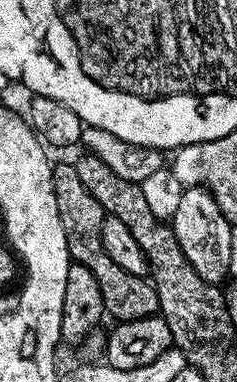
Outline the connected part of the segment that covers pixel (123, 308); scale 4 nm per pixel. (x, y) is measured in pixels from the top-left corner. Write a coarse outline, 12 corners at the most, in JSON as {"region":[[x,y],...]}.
{"region":[[74,163],[53,164],[68,253],[96,277],[111,320],[158,315],[149,278],[102,247],[105,209]]}

